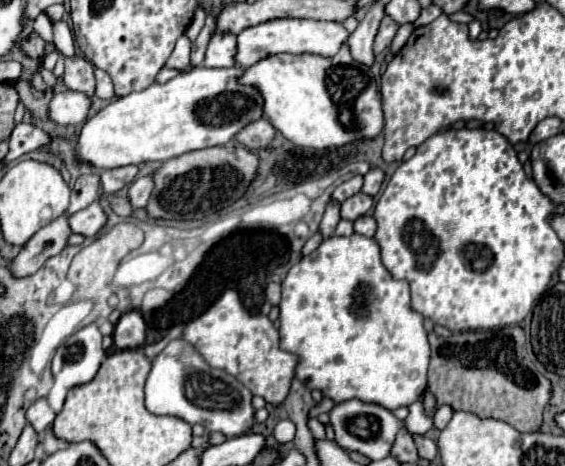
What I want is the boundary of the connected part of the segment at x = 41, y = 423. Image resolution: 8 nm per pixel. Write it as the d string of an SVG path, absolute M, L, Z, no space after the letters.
M47 399L35 401L35 403L27 409L25 417L27 417L27 421L33 425L33 429L35 429L37 433L43 431L47 425L51 425L53 419L55 419L55 415L53 415L53 411L51 411Z

